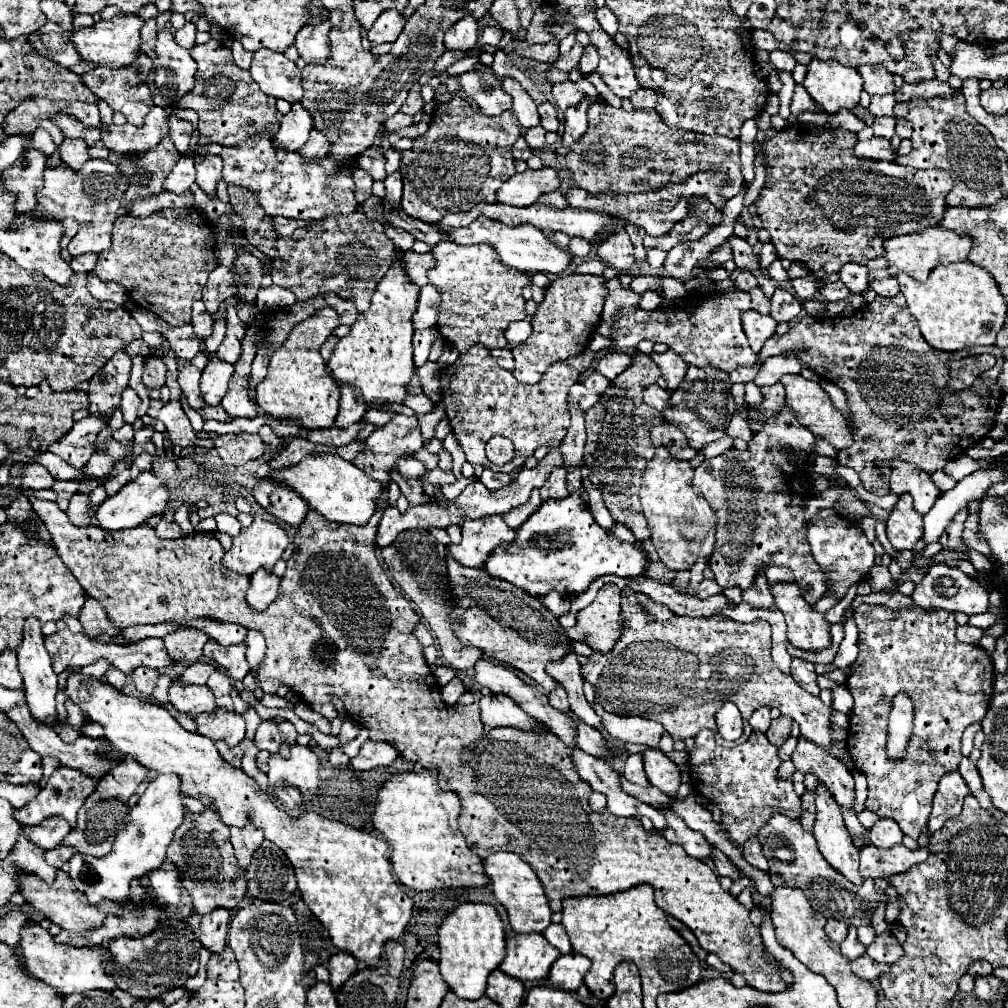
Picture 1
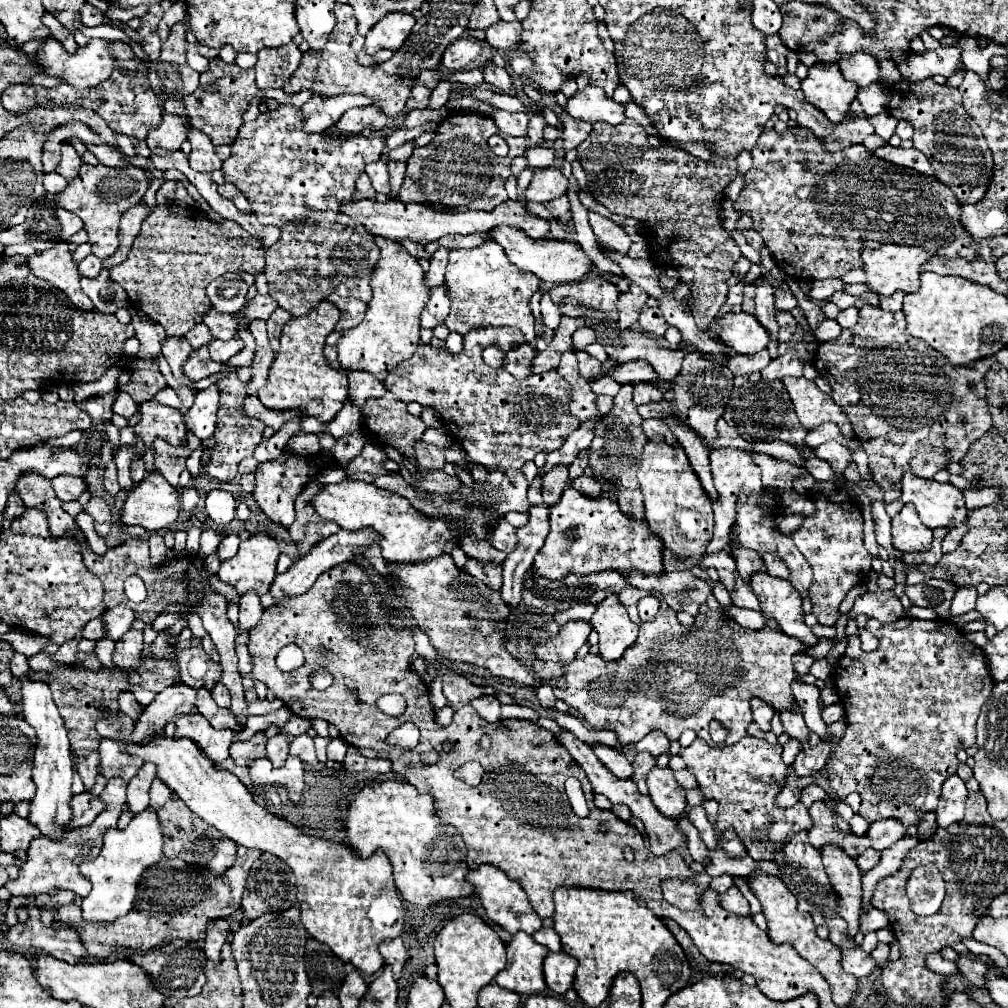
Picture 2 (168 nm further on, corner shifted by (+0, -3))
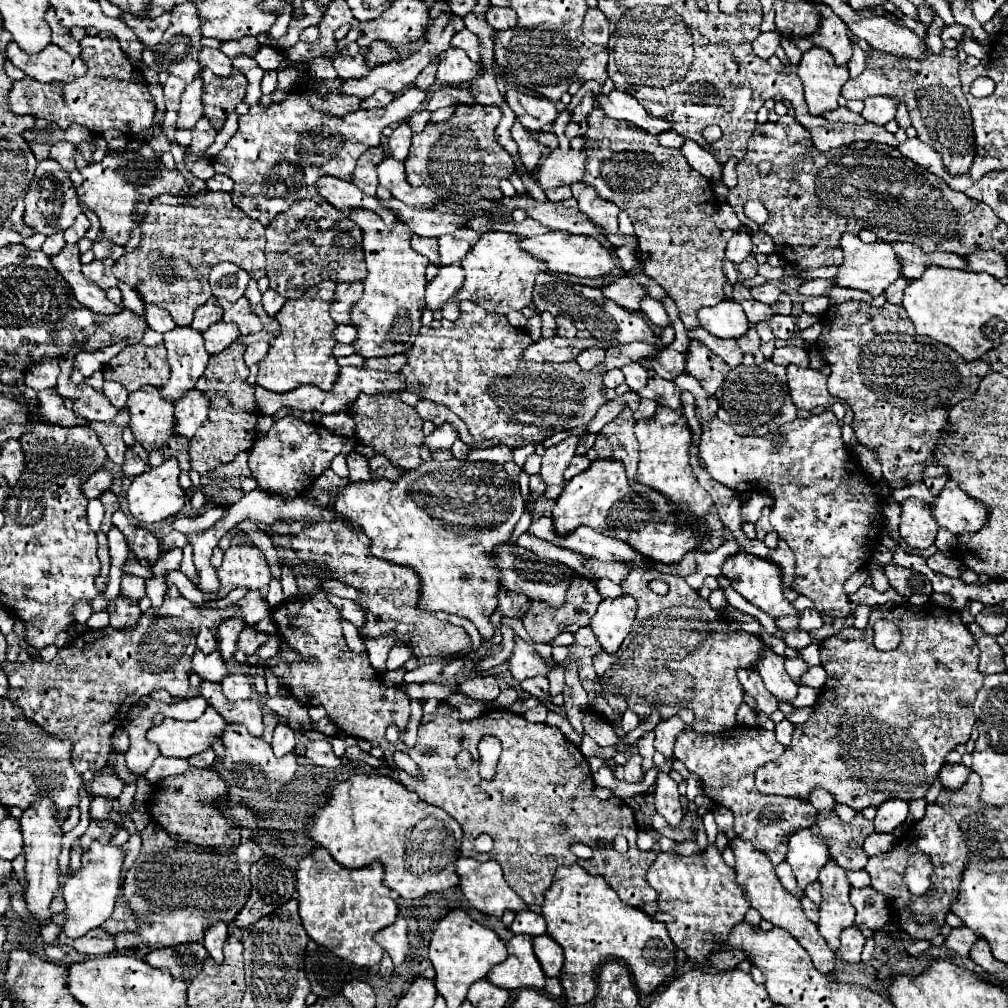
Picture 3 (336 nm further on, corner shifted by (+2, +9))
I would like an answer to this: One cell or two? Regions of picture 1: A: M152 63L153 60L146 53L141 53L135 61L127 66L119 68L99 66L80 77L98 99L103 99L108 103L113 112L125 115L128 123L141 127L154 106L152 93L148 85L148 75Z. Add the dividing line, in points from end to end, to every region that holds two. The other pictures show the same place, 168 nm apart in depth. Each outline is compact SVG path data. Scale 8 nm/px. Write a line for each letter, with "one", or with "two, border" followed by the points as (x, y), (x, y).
A: one

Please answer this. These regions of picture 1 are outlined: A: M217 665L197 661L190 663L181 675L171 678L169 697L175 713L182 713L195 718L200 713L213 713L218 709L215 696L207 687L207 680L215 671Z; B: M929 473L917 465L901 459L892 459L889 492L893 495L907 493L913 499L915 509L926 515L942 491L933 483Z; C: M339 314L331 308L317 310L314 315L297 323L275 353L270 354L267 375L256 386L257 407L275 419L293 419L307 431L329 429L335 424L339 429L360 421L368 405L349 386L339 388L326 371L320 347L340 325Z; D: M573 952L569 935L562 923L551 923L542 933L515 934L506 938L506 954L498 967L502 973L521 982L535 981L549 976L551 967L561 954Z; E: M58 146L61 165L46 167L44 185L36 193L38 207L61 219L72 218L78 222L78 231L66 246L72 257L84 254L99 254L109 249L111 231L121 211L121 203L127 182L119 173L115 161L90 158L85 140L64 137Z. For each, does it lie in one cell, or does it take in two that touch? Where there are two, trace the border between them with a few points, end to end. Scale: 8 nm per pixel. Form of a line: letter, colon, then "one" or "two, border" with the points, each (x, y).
A: two, border (180, 675), (180, 678), (186, 683), (205, 684)
B: one
C: two, border (340, 388), (338, 406), (334, 423)
D: two, border (542, 933), (544, 938), (561, 953)
E: two, border (90, 158), (79, 170), (74, 170), (67, 164), (62, 164)

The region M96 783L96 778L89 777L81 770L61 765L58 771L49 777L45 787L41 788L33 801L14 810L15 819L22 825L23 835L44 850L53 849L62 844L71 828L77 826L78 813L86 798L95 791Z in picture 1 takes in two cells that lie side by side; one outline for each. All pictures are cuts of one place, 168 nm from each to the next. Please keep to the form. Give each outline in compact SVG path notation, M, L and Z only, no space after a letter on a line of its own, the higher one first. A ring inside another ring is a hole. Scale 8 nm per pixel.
M61 765L58 771L49 777L49 781L47 781L45 787L41 788L41 791L33 801L26 803L24 807L14 810L15 819L22 826L33 826L50 817L61 817L67 821L69 826L75 828L77 826L78 813L84 805L86 798L95 791L97 787L96 783L96 778L89 777L89 775L83 773L81 770Z
M61 817L44 819L38 825L24 825L22 832L29 841L44 850L53 849L62 844L63 839L71 831L71 826Z

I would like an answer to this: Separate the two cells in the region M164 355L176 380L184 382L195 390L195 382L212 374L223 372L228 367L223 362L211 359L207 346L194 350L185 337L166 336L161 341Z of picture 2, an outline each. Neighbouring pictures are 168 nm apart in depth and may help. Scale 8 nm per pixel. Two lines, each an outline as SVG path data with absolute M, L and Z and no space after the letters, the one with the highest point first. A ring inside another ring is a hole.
M168 335L161 341L161 353L169 362L170 369L176 380L188 384L191 389L195 390L195 382L186 378L182 371L183 363L188 360L191 350L193 350L193 347L189 345L189 341L185 337L177 338Z
M201 346L197 350L191 350L188 360L183 363L182 371L186 378L192 382L197 382L201 378L223 372L227 368L223 362L215 362L211 359L207 346Z

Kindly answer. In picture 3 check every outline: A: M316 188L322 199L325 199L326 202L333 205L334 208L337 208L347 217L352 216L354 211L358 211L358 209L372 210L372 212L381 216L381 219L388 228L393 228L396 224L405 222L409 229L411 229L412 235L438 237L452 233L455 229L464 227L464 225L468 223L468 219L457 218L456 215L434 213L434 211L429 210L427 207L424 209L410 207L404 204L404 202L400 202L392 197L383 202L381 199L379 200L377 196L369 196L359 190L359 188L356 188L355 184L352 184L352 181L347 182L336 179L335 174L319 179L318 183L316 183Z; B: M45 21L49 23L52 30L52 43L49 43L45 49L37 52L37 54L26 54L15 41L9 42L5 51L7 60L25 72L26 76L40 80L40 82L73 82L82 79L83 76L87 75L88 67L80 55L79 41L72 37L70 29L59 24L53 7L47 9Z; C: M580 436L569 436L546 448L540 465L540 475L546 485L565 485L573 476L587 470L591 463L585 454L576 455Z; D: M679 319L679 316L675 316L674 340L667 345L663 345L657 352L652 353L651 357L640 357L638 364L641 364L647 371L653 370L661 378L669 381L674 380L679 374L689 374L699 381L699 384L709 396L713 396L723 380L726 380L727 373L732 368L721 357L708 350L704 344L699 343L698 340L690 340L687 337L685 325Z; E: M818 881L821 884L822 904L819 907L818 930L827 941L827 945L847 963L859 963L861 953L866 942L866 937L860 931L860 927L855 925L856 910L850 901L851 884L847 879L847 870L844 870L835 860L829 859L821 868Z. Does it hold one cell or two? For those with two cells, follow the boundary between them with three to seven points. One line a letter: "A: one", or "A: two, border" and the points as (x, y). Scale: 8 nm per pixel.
A: two, border (382, 202), (391, 208), (403, 221)
B: two, border (52, 43), (57, 43), (73, 56), (79, 55)
C: two, border (575, 454), (563, 472), (565, 481)
D: two, border (691, 340), (685, 352), (684, 373)
E: two, border (854, 925), (847, 927), (839, 935), (837, 952)

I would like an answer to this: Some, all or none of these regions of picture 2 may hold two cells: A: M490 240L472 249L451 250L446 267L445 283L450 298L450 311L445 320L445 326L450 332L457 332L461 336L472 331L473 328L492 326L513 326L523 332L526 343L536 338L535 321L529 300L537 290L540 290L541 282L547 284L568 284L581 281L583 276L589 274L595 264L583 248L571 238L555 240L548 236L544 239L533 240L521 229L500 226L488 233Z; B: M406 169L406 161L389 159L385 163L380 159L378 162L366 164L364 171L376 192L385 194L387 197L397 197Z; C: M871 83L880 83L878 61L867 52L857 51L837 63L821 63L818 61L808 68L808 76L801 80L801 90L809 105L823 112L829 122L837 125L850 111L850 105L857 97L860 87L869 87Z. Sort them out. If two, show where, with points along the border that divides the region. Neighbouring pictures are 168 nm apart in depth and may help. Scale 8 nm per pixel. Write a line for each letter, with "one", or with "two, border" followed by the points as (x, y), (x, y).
A: two, border (490, 239), (502, 247), (504, 254), (513, 263), (530, 271), (542, 281)
B: two, border (386, 163), (389, 188), (392, 195)
C: two, border (837, 63), (840, 73), (859, 87)

